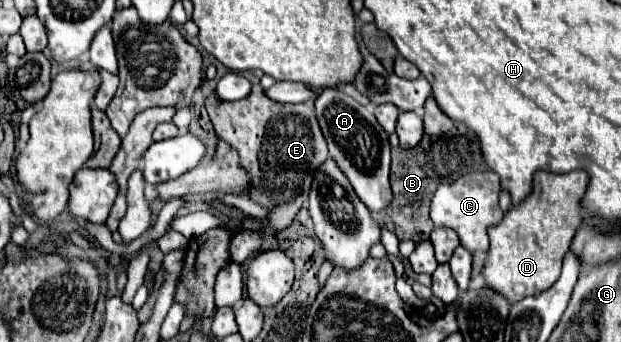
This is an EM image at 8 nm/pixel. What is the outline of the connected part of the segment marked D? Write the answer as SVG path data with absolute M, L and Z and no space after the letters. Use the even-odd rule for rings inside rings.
M576 169L564 175L536 171L530 195L504 213L504 219L488 227L490 251L484 267L486 285L506 295L512 303L538 291L546 291L562 269L564 253L570 249L572 237L582 225L582 197L588 187L588 173Z

